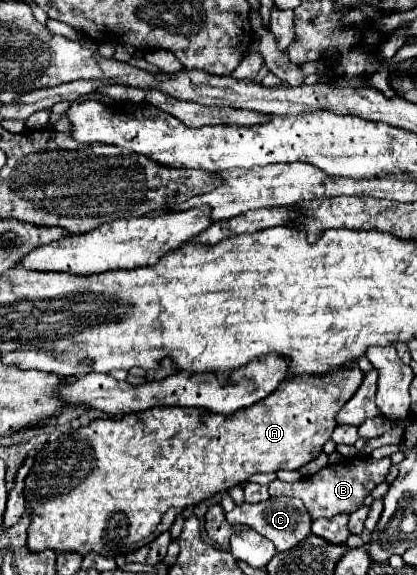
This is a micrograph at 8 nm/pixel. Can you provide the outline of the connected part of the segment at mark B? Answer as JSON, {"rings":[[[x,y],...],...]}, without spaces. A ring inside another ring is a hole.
{"rings":[[[353,457],[353,459],[343,459],[335,465],[327,465],[323,467],[321,471],[317,471],[313,477],[305,477],[297,483],[283,483],[279,479],[275,479],[273,483],[269,483],[269,495],[271,497],[299,497],[311,519],[319,519],[319,517],[325,517],[325,519],[333,519],[335,515],[339,513],[351,513],[351,511],[357,511],[365,497],[379,485],[385,481],[387,473],[389,473],[389,467],[391,467],[391,459],[385,457],[385,459],[373,459],[373,457]]]}

